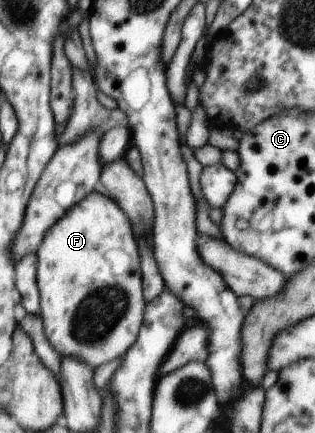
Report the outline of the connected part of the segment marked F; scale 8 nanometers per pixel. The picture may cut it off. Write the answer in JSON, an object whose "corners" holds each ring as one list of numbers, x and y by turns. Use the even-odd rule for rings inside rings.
{"corners":[[106,195,84,197,56,229,48,229,35,253,35,283,42,333,59,357,78,357,98,367,122,355,142,323,140,257,130,223]]}

